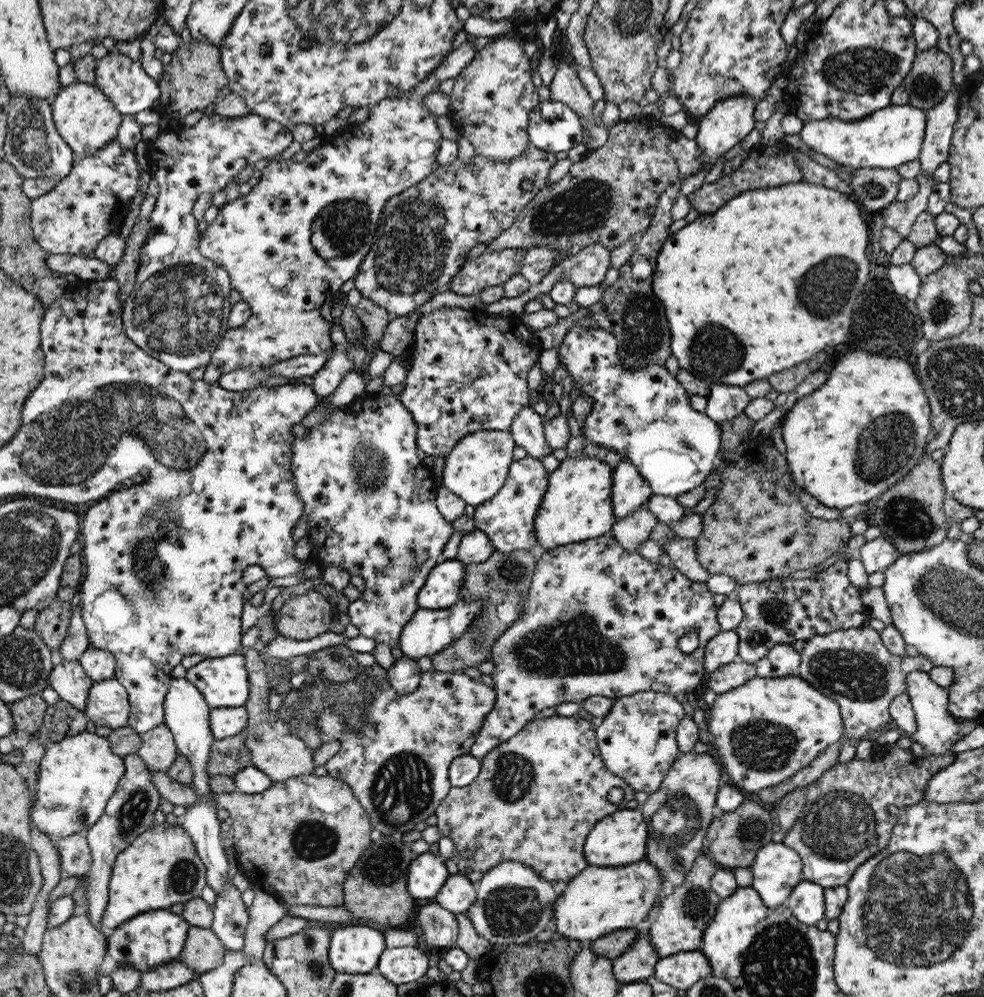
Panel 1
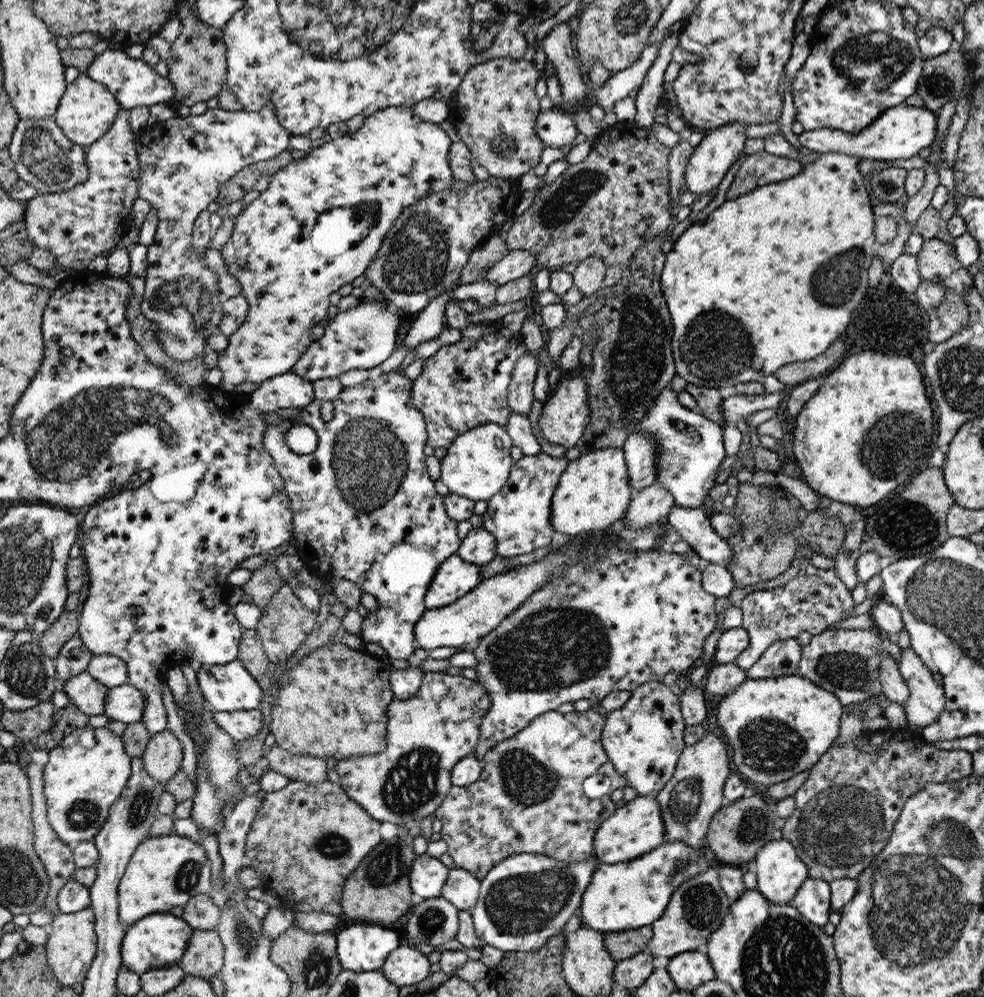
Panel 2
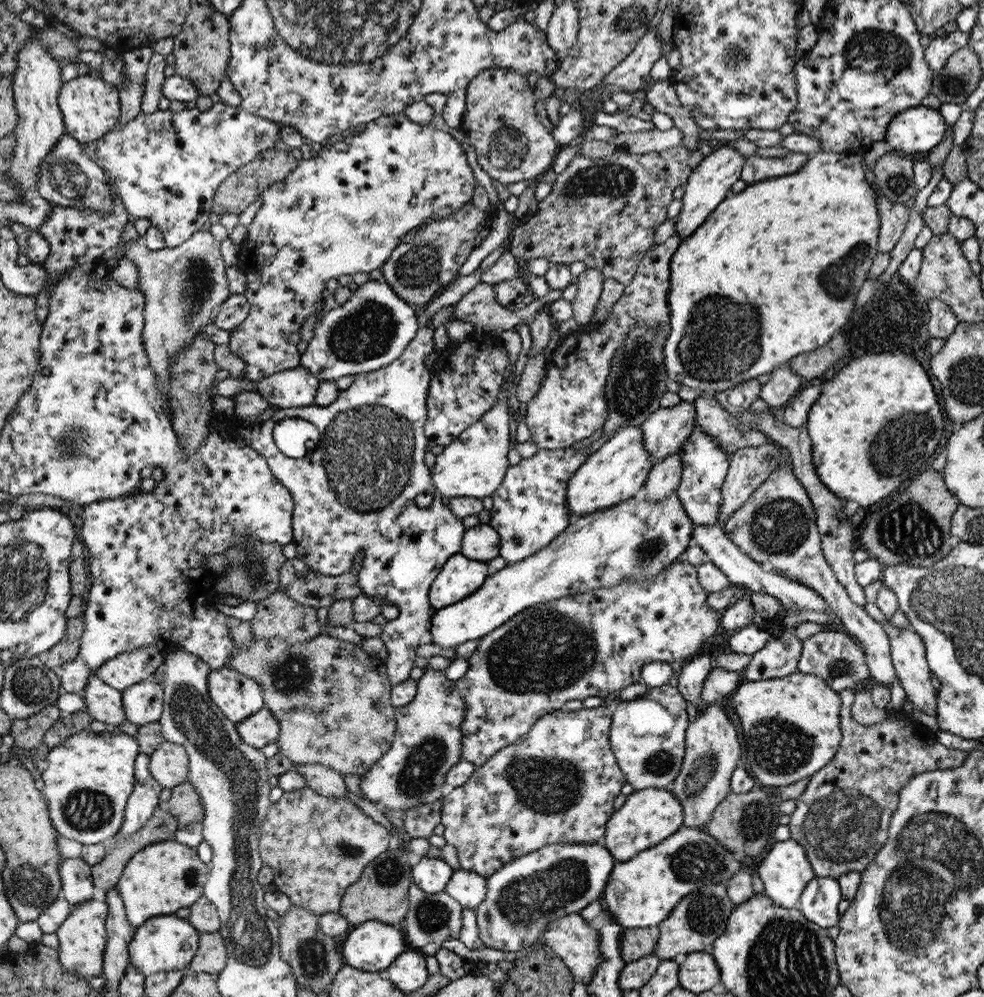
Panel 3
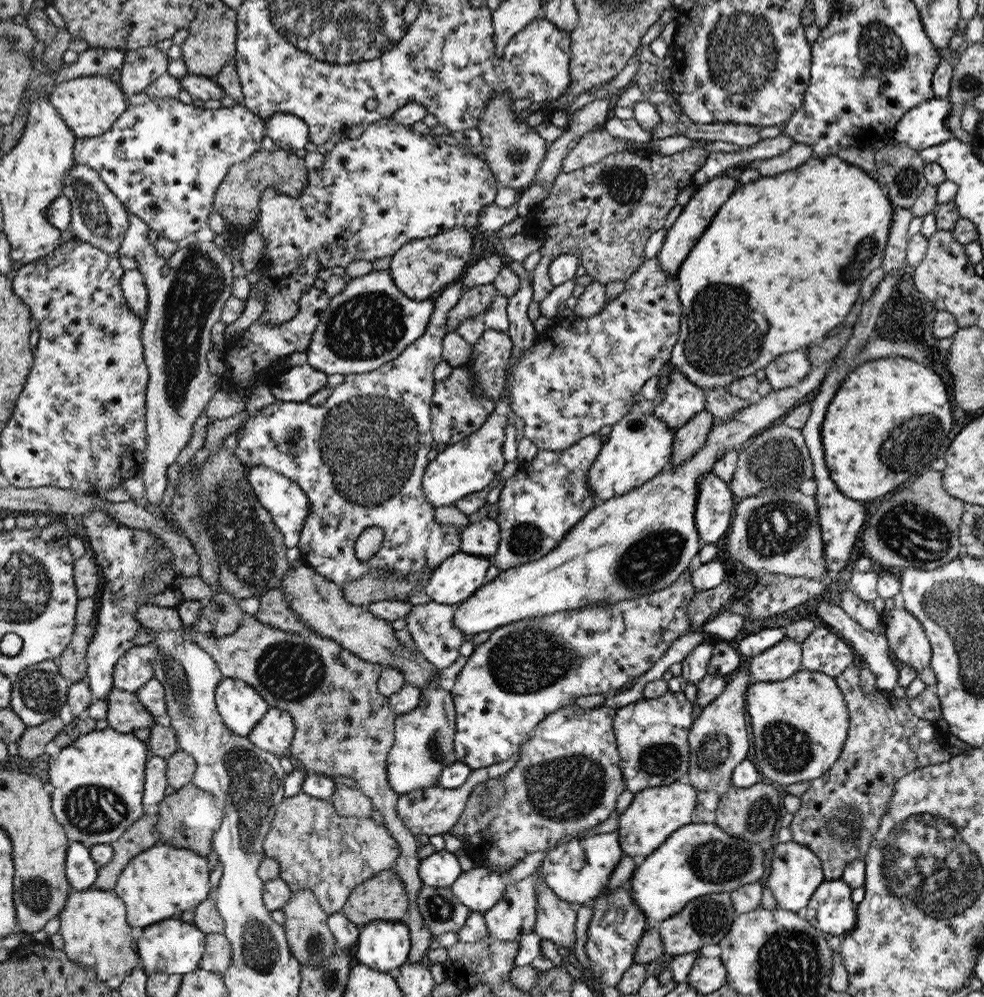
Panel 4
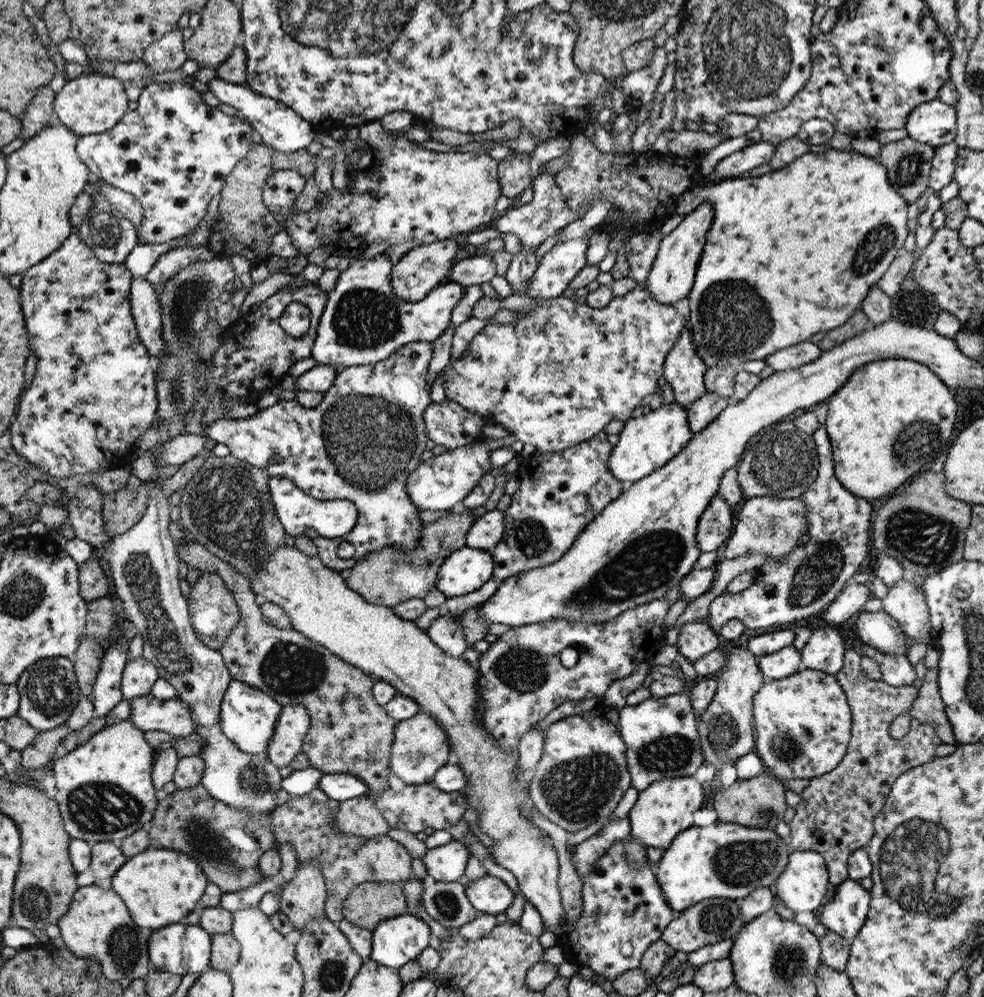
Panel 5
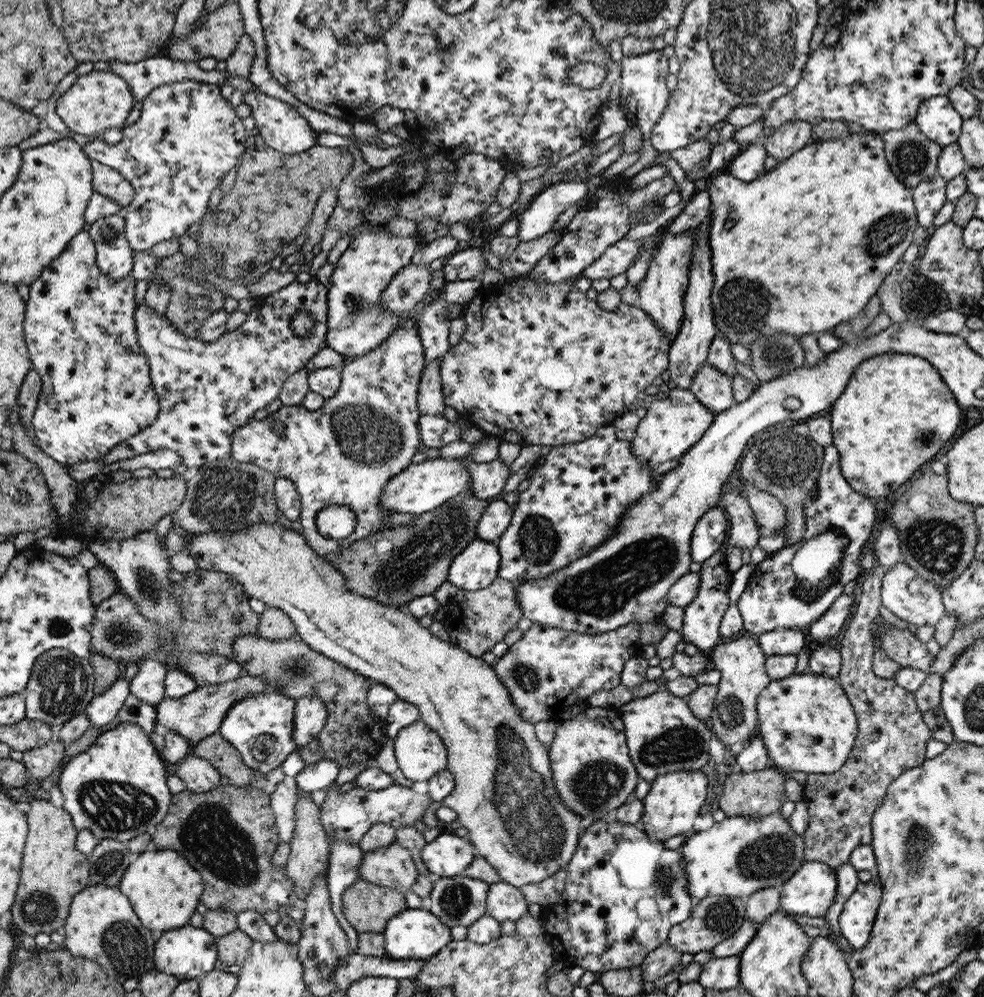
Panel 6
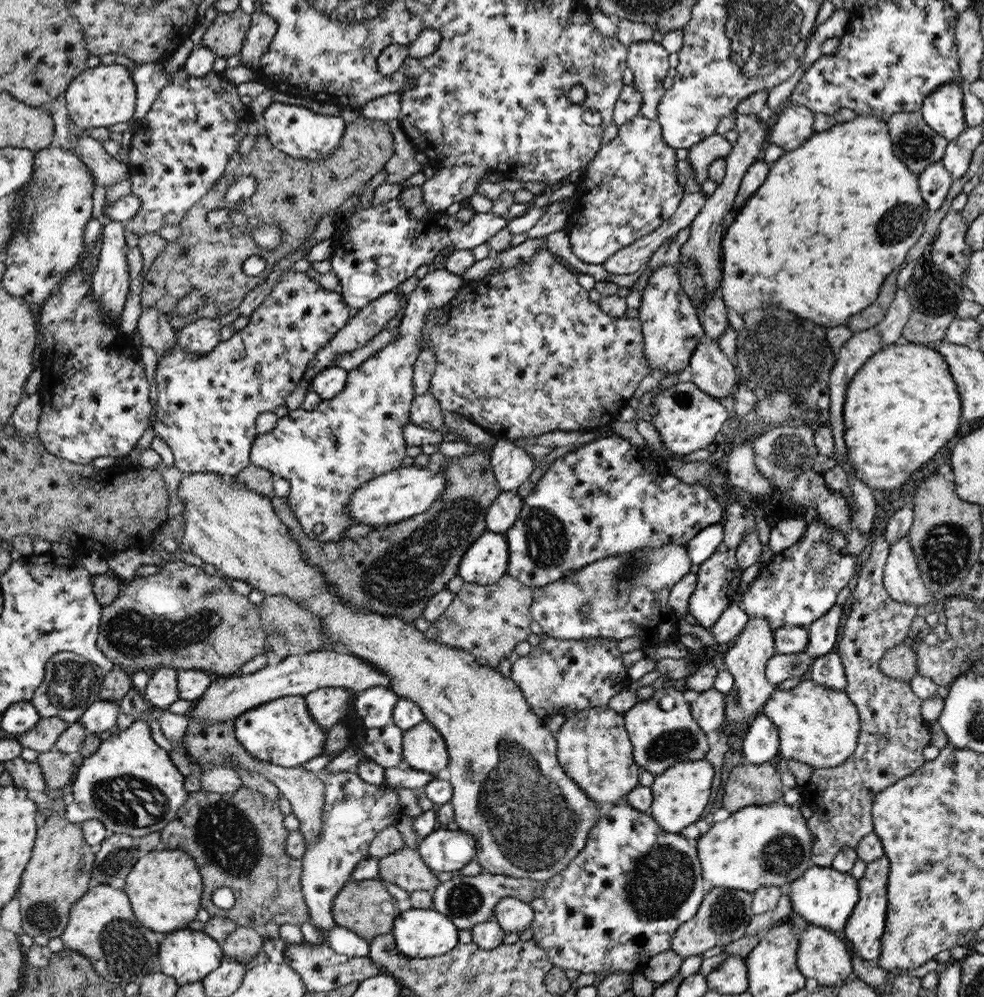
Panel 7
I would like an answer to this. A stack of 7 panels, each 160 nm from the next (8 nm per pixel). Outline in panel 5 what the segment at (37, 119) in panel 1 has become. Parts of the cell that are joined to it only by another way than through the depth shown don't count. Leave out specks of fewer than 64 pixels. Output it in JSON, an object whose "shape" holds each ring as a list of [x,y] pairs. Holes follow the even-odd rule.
{"shape":[[[90,181],[91,186],[86,187],[84,192],[91,193],[92,206],[89,208],[87,217],[76,229],[81,239],[93,250],[99,259],[107,263],[123,264],[131,250],[139,244],[138,232],[135,226],[128,220],[104,195],[100,185]]]}

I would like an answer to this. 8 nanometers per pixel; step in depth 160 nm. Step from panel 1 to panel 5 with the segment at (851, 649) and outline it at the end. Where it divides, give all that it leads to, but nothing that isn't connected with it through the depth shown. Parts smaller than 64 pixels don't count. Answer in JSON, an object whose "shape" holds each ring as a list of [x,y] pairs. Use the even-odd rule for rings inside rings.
{"shape":[[[837,628],[814,629],[801,650],[802,667],[835,675],[842,668],[845,651],[844,640]]]}

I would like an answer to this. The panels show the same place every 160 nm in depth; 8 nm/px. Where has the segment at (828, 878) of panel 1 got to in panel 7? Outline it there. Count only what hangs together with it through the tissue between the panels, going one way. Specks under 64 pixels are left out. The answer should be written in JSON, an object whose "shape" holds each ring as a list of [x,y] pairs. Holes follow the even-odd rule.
{"shape":[[[876,538],[872,544],[872,551],[866,563],[858,574],[857,582],[852,585],[850,595],[850,612],[844,628],[842,640],[836,652],[840,655],[845,668],[847,685],[845,693],[856,705],[861,720],[861,729],[855,751],[842,764],[833,768],[816,768],[813,770],[811,781],[804,784],[803,802],[812,811],[812,818],[807,821],[808,829],[814,839],[811,860],[812,865],[830,867],[842,849],[856,849],[860,840],[873,831],[872,801],[882,790],[891,784],[912,774],[920,768],[925,759],[922,750],[931,744],[930,724],[922,718],[921,703],[923,700],[914,694],[910,683],[895,679],[879,669],[879,660],[885,652],[909,641],[907,634],[910,624],[917,615],[916,606],[905,602],[896,602],[885,589],[883,584],[883,570],[888,556],[888,541],[885,538]]]}

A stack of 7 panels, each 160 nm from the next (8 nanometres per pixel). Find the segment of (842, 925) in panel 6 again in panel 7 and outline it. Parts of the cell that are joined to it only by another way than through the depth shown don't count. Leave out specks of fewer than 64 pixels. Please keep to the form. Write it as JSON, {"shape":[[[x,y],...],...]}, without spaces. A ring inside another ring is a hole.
{"shape":[[[886,856],[867,864],[862,878],[858,879],[858,902],[855,902],[854,912],[850,914],[844,934],[852,942],[858,955],[864,960],[875,962],[881,953],[881,936],[886,930],[887,882],[889,879],[890,861]]]}

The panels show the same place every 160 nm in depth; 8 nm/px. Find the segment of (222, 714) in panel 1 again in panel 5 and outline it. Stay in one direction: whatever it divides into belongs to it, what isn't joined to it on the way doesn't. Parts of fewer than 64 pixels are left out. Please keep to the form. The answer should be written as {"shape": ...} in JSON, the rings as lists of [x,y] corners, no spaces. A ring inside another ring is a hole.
{"shape":[[[286,705],[281,708],[273,737],[267,746],[267,757],[276,767],[290,766],[296,754],[302,752],[310,719],[309,710],[305,706]]]}

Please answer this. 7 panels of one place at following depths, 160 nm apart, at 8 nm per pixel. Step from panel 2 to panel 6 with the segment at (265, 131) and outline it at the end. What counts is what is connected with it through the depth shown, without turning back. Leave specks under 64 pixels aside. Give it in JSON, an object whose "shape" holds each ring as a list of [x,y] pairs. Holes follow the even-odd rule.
{"shape":[[[186,80],[155,88],[146,96],[138,120],[121,126],[123,136],[117,144],[110,145],[102,135],[98,135],[83,147],[87,157],[117,170],[135,190],[133,201],[123,213],[125,235],[134,251],[149,251],[162,240],[178,238],[192,224],[203,220],[214,188],[220,184],[224,174],[238,164],[240,156],[244,156],[246,128],[232,110],[230,101],[222,98],[220,87],[214,83]]]}

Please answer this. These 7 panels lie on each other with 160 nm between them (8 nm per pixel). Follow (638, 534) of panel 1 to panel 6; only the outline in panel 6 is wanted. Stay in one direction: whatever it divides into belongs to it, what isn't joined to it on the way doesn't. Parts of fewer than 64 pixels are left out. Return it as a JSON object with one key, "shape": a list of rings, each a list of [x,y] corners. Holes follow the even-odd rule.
{"shape":[[[706,362],[692,379],[689,391],[717,415],[734,403],[732,379]]]}

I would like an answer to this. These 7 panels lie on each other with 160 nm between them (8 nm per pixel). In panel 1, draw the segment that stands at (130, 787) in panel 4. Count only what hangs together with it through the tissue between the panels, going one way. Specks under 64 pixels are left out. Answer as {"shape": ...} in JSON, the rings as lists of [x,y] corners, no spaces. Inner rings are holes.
{"shape":[[[86,730],[46,746],[39,765],[38,798],[36,798],[36,808],[34,808],[34,826],[55,840],[74,833],[86,834],[92,825],[96,825],[105,815],[107,802],[116,793],[118,782],[122,780],[125,771],[123,757],[113,753],[109,739]]]}

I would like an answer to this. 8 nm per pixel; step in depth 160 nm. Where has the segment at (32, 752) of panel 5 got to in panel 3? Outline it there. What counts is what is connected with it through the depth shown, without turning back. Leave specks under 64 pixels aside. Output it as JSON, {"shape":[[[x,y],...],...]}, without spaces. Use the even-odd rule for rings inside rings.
{"shape":[[[52,705],[25,719],[13,719],[9,734],[14,737],[15,745],[24,750],[34,750],[43,744],[46,731],[62,717],[62,711]]]}

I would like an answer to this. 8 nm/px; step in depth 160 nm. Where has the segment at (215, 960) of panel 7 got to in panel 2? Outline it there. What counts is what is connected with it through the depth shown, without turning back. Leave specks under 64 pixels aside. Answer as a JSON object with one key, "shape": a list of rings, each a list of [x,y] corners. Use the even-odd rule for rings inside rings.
{"shape":[[[169,912],[150,914],[149,917],[127,926],[121,944],[122,964],[139,975],[156,969],[177,966],[192,940],[192,936],[193,928],[184,919],[173,916]]]}

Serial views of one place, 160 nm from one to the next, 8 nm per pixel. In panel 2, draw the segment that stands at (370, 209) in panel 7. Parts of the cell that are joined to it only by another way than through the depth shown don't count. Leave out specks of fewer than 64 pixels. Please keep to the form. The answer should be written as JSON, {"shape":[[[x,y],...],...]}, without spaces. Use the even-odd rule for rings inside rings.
{"shape":[[[361,299],[354,309],[346,313],[339,312],[335,318],[330,318],[330,322],[324,324],[325,334],[322,339],[314,342],[302,354],[291,373],[314,382],[338,377],[348,370],[374,372],[394,352],[402,321],[407,322],[405,314],[395,310],[388,301],[384,304]]]}

